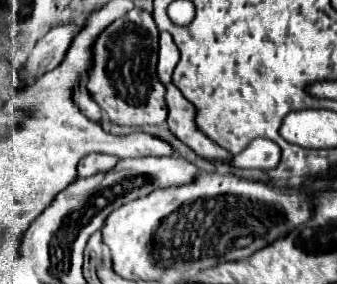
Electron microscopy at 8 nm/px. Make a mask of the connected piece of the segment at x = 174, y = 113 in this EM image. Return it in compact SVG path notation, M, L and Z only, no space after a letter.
M171 83L167 85L165 101L167 101L167 109L169 109L169 117L167 117L169 131L179 141L183 141L189 149L193 149L197 155L201 155L205 159L231 159L229 153L223 153L223 149L219 149L219 145L215 145L213 141L207 141L207 137L203 137L203 133L199 133L199 129L195 129L193 105Z

